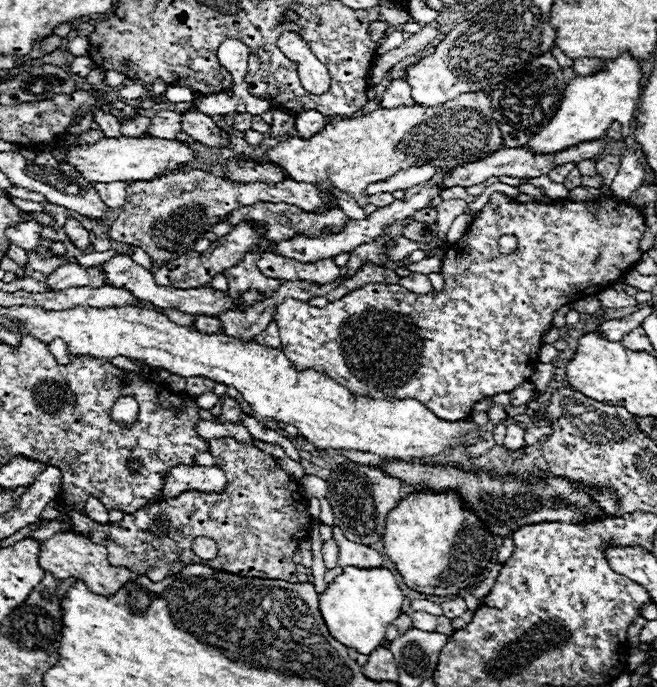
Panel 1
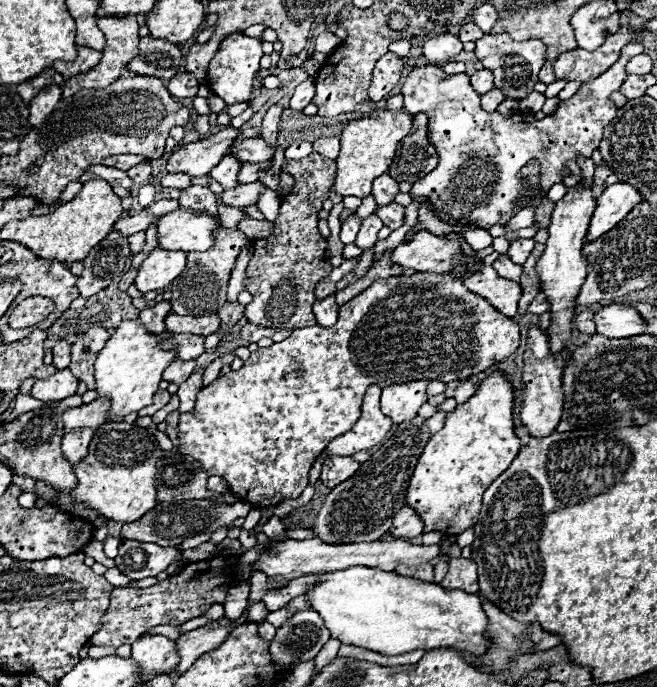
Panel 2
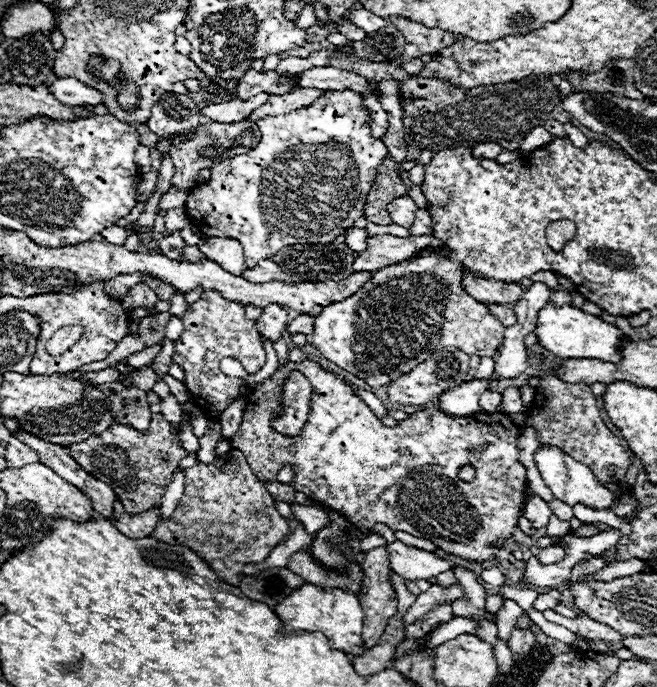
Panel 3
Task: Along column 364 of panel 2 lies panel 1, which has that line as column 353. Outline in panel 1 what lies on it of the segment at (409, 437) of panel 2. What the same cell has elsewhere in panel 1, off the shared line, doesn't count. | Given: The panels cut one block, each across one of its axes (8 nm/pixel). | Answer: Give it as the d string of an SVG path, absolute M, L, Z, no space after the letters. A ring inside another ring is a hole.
M342 460L332 466L326 498L334 510L334 524L344 532L352 542L364 542L366 546L378 544L386 528L386 514L400 500L402 482L384 474L378 466L364 466L350 460Z

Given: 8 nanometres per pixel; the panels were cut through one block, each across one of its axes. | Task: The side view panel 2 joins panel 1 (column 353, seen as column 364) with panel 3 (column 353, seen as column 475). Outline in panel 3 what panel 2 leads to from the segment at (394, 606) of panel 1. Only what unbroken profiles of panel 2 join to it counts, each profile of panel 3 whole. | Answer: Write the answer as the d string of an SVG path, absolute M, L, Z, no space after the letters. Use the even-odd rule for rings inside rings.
M304 584L298 590L294 590L284 602L280 602L274 612L284 622L284 628L288 632L292 630L308 630L316 632L320 630L328 640L332 648L346 650L346 654L360 656L364 654L364 642L362 642L362 626L364 626L364 608L360 606L360 600L352 592L344 592L340 588L324 590L316 584Z

